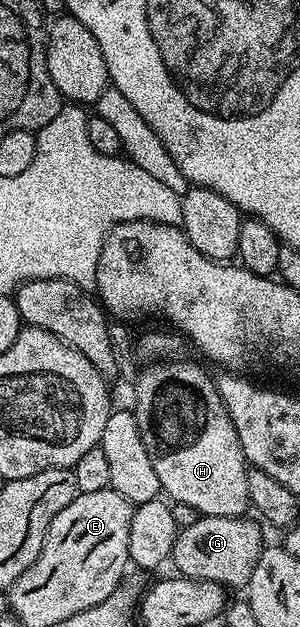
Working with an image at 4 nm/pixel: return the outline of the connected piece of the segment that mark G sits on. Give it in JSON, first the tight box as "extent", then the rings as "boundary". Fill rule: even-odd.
{"extent":[170,517,265,590],"boundary":[[[205,517],[182,526],[173,543],[170,564],[176,565],[178,572],[195,581],[212,581],[228,590],[242,590],[257,567],[257,559],[265,548],[263,533],[259,530],[260,522],[247,521],[242,517]],[[259,524],[259,525],[258,525]],[[231,588],[231,589],[230,589]]]}

